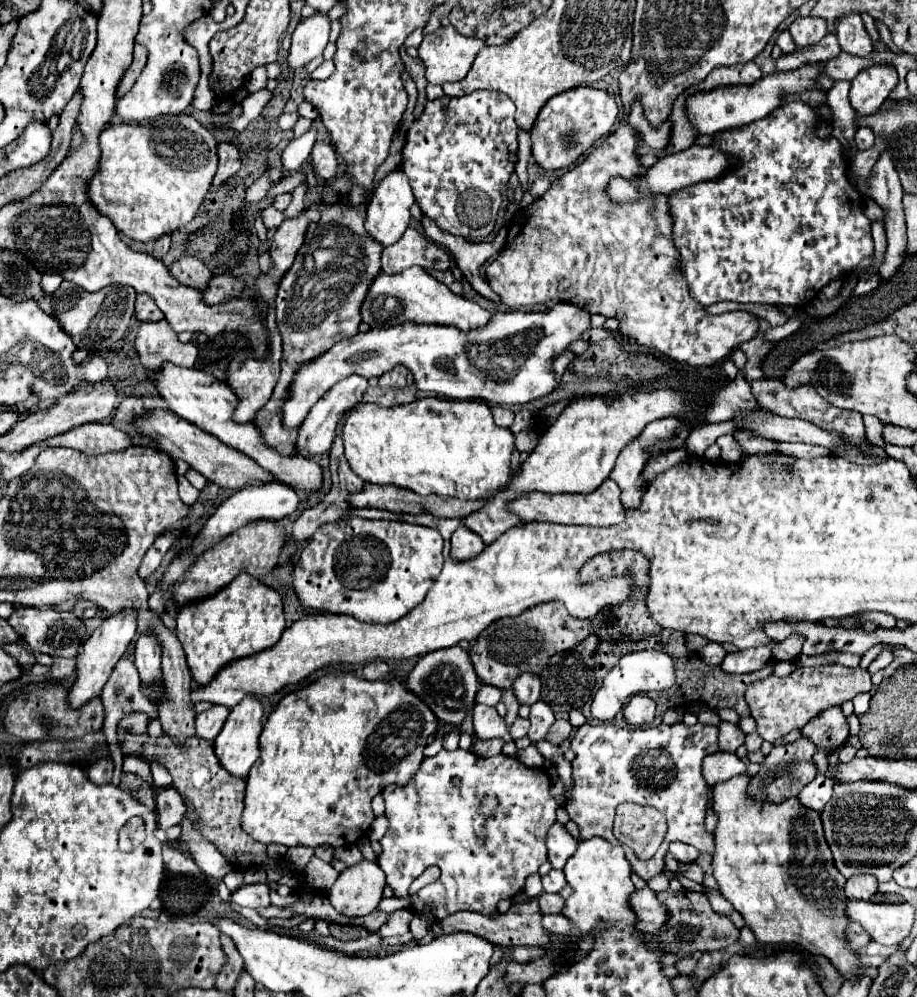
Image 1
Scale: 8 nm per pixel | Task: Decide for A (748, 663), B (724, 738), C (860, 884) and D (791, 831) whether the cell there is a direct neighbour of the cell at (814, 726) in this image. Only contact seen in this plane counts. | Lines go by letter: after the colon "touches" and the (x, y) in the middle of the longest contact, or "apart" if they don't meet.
A: apart
B: apart
C: apart
D: apart

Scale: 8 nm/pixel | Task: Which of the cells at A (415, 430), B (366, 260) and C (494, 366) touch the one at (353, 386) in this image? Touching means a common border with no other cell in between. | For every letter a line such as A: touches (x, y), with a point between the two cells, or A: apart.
A: touches (348, 411)
B: touches (296, 441)
C: touches (328, 390)

